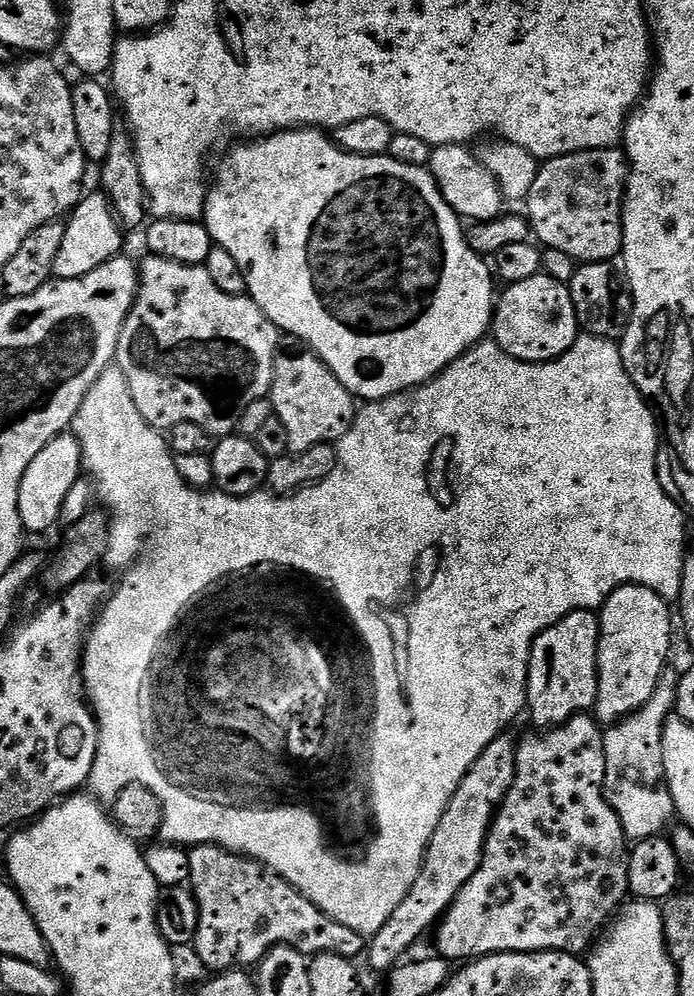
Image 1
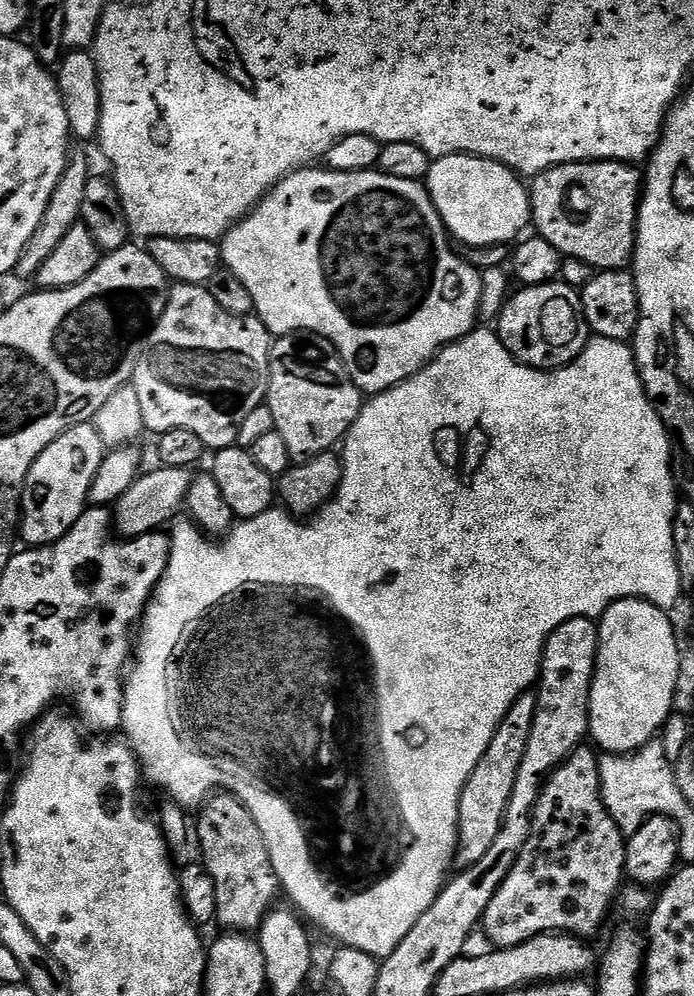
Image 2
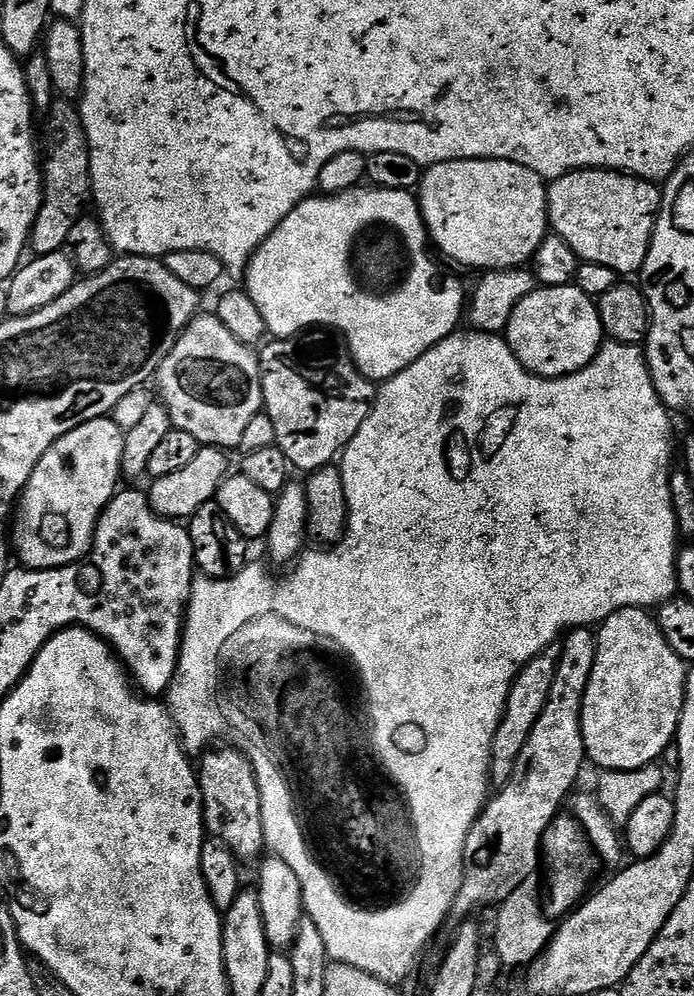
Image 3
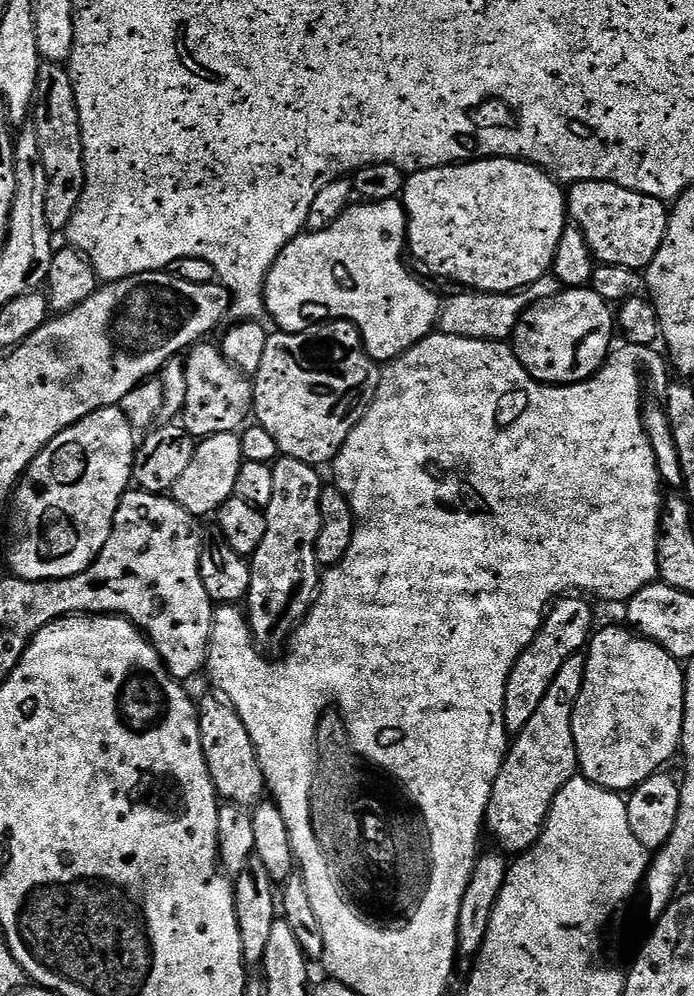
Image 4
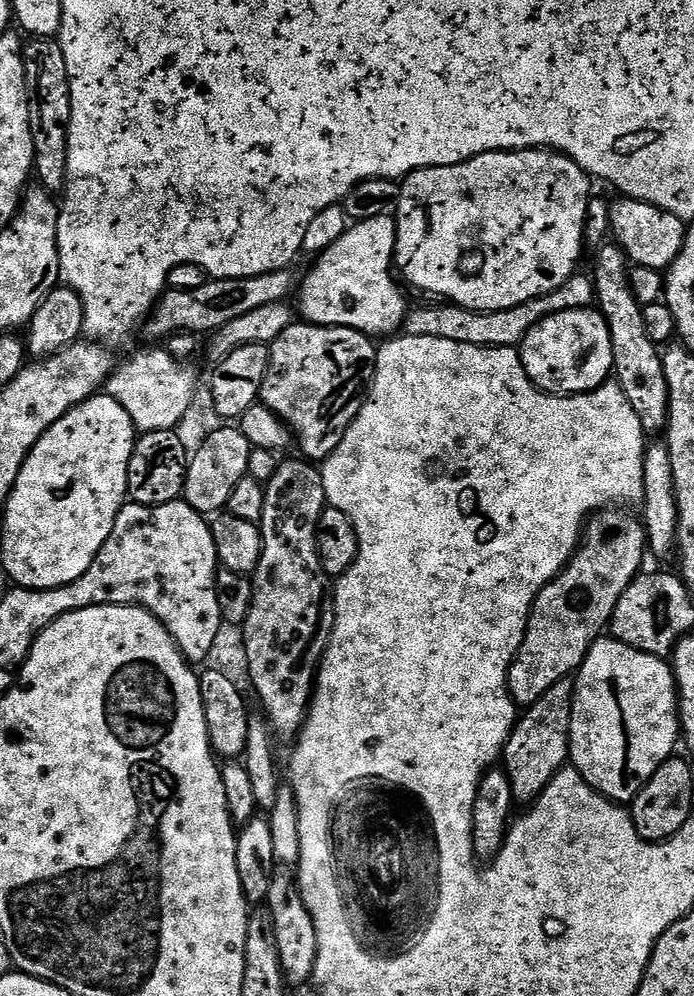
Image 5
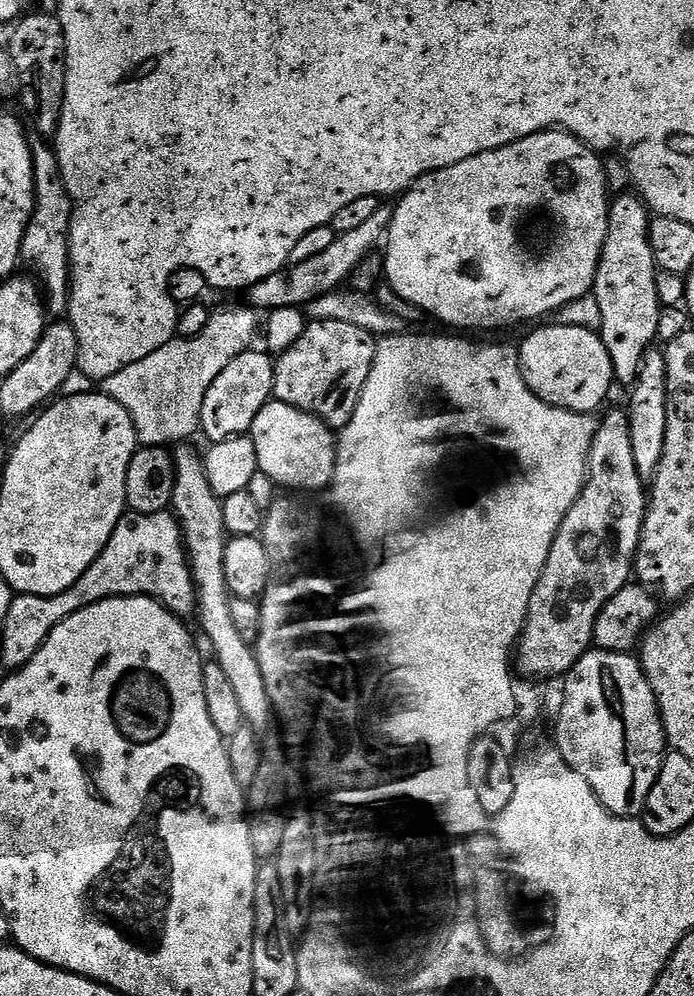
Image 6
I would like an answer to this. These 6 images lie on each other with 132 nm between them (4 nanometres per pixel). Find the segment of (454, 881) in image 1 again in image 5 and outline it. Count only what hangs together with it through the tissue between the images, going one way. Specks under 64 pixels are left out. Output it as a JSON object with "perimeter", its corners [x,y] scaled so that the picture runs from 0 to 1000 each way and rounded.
{"perimeter":[[[870,512],[854,517],[850,529],[840,535],[834,551],[824,557],[821,565],[772,597],[755,644],[732,674],[729,695],[745,708],[765,709],[775,705],[775,701],[781,701],[793,689],[820,682],[834,672],[853,646],[872,638],[885,608],[890,608],[890,600],[896,600],[902,588],[924,577],[929,569],[931,530],[921,517],[909,518],[905,514],[893,513],[899,512]]]}

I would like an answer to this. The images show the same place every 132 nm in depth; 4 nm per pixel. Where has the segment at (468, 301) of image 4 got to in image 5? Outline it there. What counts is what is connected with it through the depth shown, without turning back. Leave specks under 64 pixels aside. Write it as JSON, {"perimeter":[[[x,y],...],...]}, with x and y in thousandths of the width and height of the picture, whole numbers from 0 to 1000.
{"perimeter":[[[831,275],[824,277],[817,281],[810,287],[804,287],[804,291],[798,291],[793,295],[785,297],[777,297],[769,299],[764,303],[752,303],[752,307],[741,307],[735,311],[718,311],[716,313],[684,313],[676,309],[663,309],[659,305],[650,303],[634,303],[630,309],[599,309],[595,308],[589,312],[588,320],[582,322],[581,332],[589,337],[601,337],[602,339],[637,339],[638,341],[647,341],[648,343],[666,343],[667,345],[676,345],[677,347],[695,347],[696,349],[744,349],[751,345],[752,342],[758,339],[758,335],[764,331],[769,331],[769,327],[775,327],[775,323],[781,323],[787,319],[793,319],[793,315],[810,315],[816,311],[839,311],[840,309],[854,308],[856,302],[859,299],[859,286],[856,284],[854,278],[852,276],[840,277],[840,275]]]}

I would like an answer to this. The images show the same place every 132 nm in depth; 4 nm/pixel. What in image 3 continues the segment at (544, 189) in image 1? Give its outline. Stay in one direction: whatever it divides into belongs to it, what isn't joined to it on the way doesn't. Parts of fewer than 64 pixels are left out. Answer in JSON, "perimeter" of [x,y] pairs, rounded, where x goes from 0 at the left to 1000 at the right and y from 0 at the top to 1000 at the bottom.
{"perimeter":[[[839,169],[790,185],[790,223],[794,232],[816,239],[821,251],[827,251],[840,264],[879,267],[879,271],[889,275],[916,275],[927,269],[937,251],[952,196],[952,190],[941,182],[927,181],[924,177],[906,177],[902,173],[885,173],[875,169]]]}

